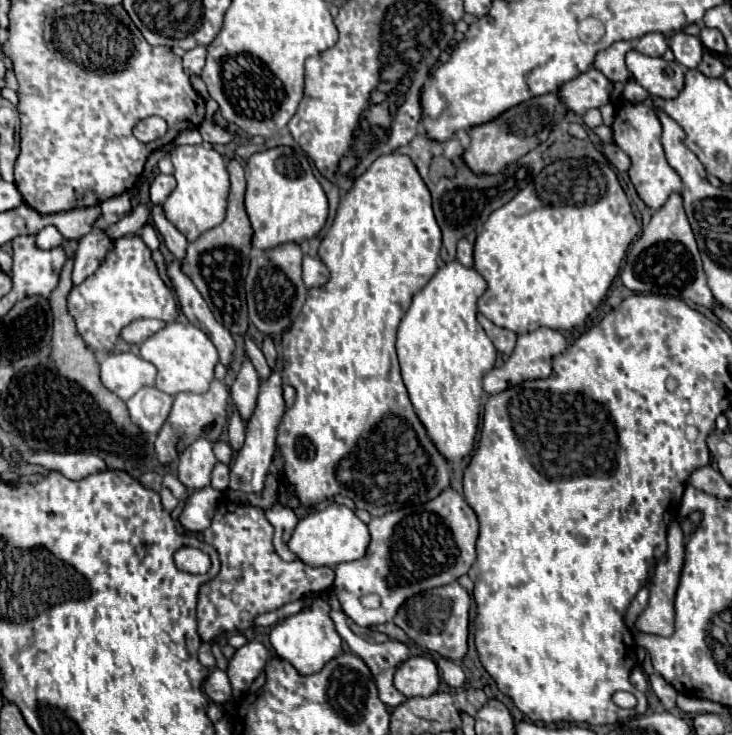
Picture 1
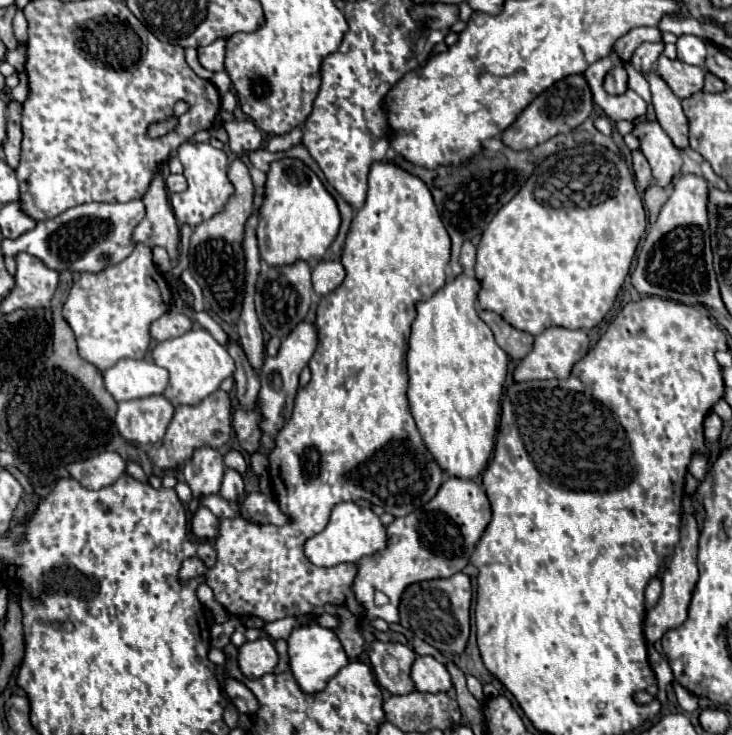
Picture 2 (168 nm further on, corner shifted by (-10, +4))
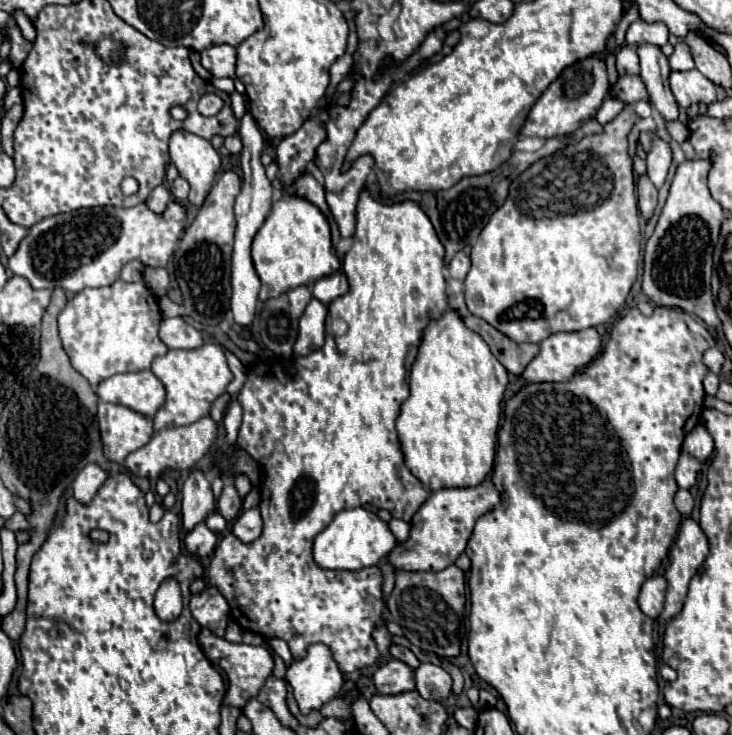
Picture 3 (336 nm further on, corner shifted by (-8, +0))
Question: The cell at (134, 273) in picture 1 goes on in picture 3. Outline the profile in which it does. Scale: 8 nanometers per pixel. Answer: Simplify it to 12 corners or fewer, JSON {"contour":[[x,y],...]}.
{"contour":[[117,280],[59,314],[71,366],[97,388],[167,354],[157,296]]}

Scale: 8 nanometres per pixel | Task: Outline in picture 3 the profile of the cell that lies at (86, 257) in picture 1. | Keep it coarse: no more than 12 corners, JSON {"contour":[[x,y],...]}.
{"contour":[[163,184],[149,194],[147,206],[161,212],[171,200]]}

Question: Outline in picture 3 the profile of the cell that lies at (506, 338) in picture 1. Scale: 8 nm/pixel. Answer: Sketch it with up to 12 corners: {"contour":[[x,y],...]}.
{"contour":[[465,316],[469,330],[487,342],[513,376],[539,354],[539,344],[517,344],[485,320]]}

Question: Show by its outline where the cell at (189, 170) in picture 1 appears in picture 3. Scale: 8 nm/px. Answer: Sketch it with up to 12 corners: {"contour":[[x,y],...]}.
{"contour":[[187,130],[169,138],[171,162],[201,206],[221,158],[209,140]]}

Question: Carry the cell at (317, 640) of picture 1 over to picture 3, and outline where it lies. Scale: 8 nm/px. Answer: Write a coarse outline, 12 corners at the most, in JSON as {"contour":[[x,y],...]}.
{"contour":[[313,644],[287,670],[301,714],[331,702],[341,686],[327,646]]}

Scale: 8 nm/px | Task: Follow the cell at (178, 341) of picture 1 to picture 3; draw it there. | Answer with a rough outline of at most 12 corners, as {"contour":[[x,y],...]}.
{"contour":[[223,348],[169,350],[151,372],[167,390],[153,432],[209,414],[233,380]]}

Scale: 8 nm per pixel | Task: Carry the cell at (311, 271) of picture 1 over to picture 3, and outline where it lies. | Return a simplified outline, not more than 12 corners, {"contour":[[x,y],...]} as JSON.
{"contour":[[343,272],[313,284],[313,296],[325,304],[343,296],[349,286]]}

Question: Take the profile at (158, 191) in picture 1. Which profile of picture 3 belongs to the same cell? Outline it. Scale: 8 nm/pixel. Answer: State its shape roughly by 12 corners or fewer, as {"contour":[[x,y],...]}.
{"contour":[[181,176],[173,182],[171,194],[187,202],[189,182]]}

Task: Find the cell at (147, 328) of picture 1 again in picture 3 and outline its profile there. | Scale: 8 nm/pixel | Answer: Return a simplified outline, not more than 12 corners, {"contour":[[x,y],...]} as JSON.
{"contour":[[181,316],[163,318],[159,336],[173,350],[203,344]]}

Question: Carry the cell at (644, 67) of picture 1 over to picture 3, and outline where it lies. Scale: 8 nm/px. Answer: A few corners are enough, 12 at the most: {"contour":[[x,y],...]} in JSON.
{"contour":[[699,70],[671,72],[679,108],[715,102],[715,84]]}

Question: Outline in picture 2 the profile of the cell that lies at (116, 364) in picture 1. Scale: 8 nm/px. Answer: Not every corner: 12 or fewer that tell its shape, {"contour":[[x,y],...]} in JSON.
{"contour":[[119,360],[103,372],[115,400],[163,394],[167,370]]}

